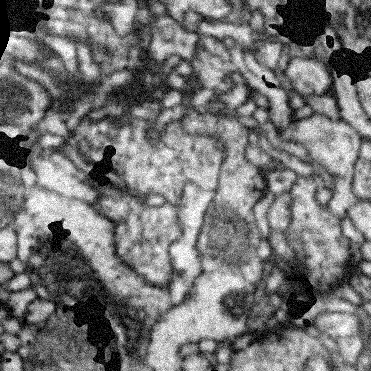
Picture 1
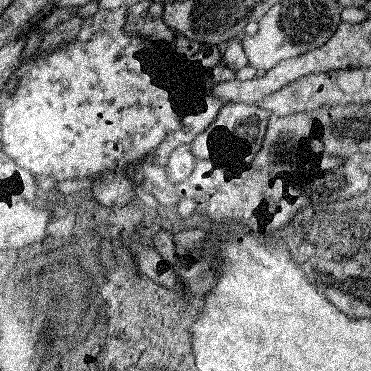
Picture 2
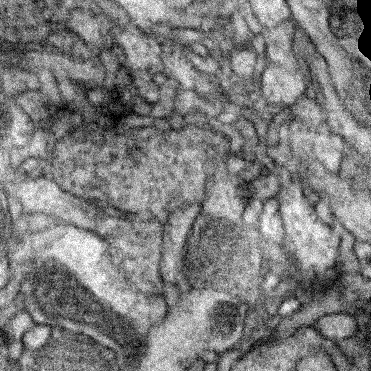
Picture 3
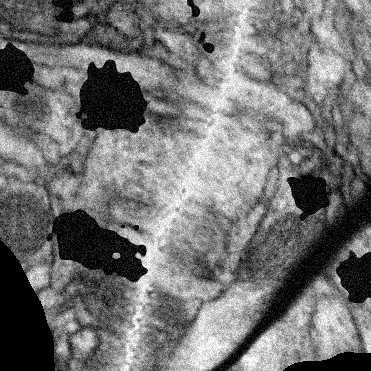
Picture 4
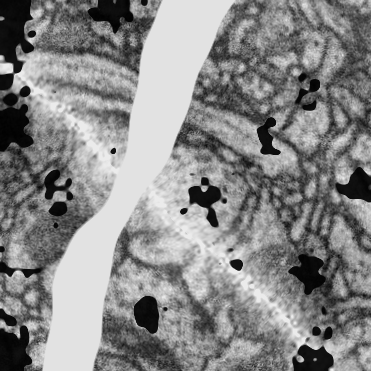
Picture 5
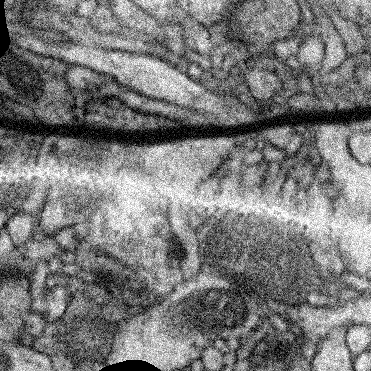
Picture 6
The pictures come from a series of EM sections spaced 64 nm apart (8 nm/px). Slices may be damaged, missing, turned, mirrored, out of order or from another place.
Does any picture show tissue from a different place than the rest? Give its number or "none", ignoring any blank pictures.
2

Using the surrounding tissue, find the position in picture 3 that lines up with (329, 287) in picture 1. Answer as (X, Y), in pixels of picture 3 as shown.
(323, 288)

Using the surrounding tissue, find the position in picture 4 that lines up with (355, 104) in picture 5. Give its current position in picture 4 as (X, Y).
(359, 58)

